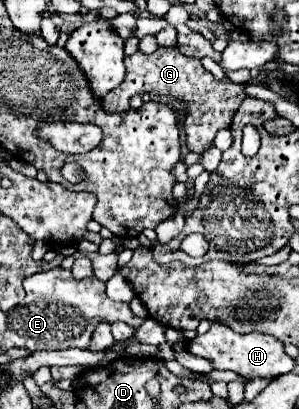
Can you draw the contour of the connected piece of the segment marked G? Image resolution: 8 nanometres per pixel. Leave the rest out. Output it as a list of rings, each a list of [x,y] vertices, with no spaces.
[[[158,47],[150,55],[136,51],[134,55],[126,57],[124,63],[126,63],[126,77],[114,91],[110,91],[102,99],[102,109],[106,113],[128,111],[130,97],[142,95],[142,93],[174,97],[174,99],[186,103],[186,115],[182,121],[184,129],[186,129],[186,145],[188,145],[188,151],[194,151],[198,155],[202,155],[206,149],[212,147],[214,135],[220,129],[230,127],[236,109],[248,97],[246,85],[238,85],[238,83],[232,83],[226,79],[216,79],[212,73],[208,73],[202,67],[200,59],[182,55],[178,51],[178,47]]]

